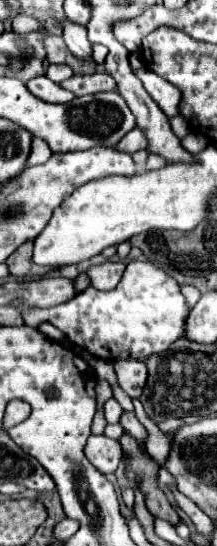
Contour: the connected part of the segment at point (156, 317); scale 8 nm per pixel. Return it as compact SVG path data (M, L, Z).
M133 260L127 264L117 288L109 292L99 292L89 286L55 308L27 308L27 312L21 314L29 326L51 322L65 332L73 344L87 348L93 356L105 354L101 356L105 360L121 360L123 356L125 360L147 362L153 354L167 352L167 348L183 336L189 306L175 278L149 260Z

